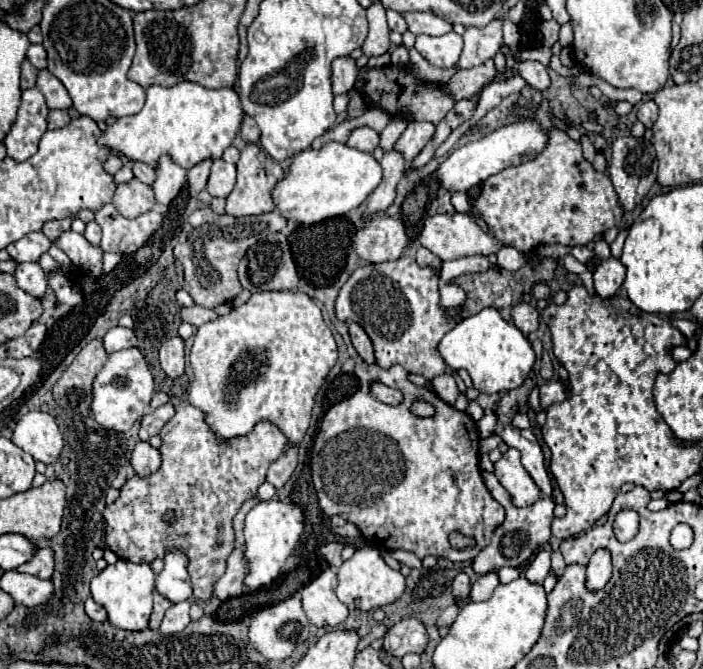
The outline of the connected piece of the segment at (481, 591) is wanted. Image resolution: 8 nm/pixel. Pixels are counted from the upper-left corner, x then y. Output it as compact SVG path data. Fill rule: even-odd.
M489 572L489 574L477 576L477 580L473 582L473 588L471 588L471 600L473 602L481 602L481 600L489 598L497 586L499 586L497 572Z

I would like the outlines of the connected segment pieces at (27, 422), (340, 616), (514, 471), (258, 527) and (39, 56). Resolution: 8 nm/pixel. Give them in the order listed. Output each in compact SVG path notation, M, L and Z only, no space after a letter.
M45 412L25 414L19 420L11 440L21 450L31 454L35 460L41 460L43 464L53 464L63 450L63 436L53 416Z
M331 568L321 572L313 582L301 588L303 610L311 624L319 628L335 628L345 622L347 606L335 594L337 576Z
M509 448L501 460L495 462L495 476L511 494L511 502L515 506L531 506L541 498L541 492L537 486L533 486L533 478L529 478L521 466L521 454L517 454L513 448Z
M281 500L259 502L255 508L249 510L245 518L245 560L247 560L247 574L243 578L243 586L249 592L257 592L263 586L269 586L277 576L287 558L291 556L293 548L299 542L303 532L303 512L295 504L285 504Z
M31 44L29 50L27 50L27 60L35 66L35 68L45 68L47 66L47 54L43 50L41 44Z

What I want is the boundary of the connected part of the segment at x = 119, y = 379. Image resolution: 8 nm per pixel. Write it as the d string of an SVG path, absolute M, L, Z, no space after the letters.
M137 348L113 352L93 382L93 416L103 428L125 432L147 412L153 392L153 374L143 354Z

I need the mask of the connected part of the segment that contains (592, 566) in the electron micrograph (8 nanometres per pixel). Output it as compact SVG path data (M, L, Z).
M599 548L593 556L591 562L587 564L587 586L589 590L601 590L609 578L611 578L611 552L607 548Z

